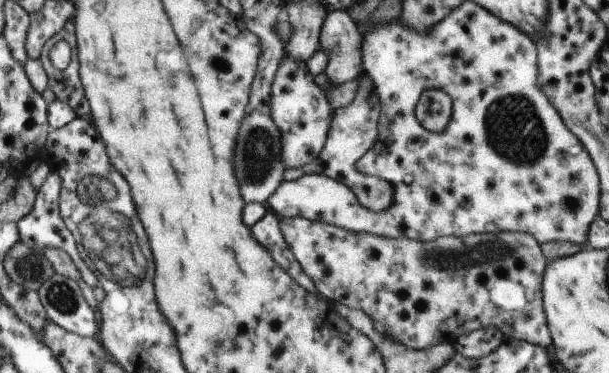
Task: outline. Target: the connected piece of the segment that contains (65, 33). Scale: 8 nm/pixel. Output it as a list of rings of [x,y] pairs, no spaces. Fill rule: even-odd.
[[[74,18],[58,34],[55,34],[44,46],[41,54],[41,63],[49,76],[49,88],[56,98],[70,103],[77,110],[78,117],[90,117],[92,112],[90,101],[85,93],[85,86],[80,74],[81,60],[74,56],[72,64],[67,69],[59,69],[51,59],[51,50],[63,40],[74,40],[76,21]]]

